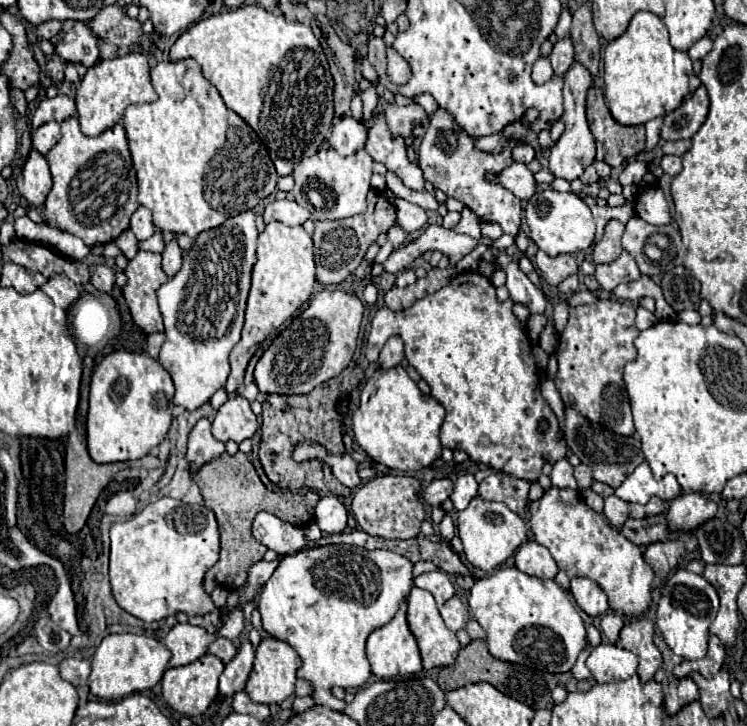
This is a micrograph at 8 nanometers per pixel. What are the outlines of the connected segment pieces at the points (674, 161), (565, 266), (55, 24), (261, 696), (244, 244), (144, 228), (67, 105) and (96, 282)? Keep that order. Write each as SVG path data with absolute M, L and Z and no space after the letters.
M663 156L661 168L669 176L677 176L681 172L681 158L679 156Z
M543 250L537 252L535 266L537 266L541 278L551 286L559 286L569 274L579 270L579 266L571 254L559 254L559 256L551 258Z
M47 20L47 22L37 26L37 36L43 40L51 40L53 36L57 36L61 32L61 26L63 24L59 20Z
M261 640L261 644L257 646L255 652L255 666L249 674L245 692L249 694L249 698L253 702L259 704L281 704L283 700L287 700L289 696L293 696L295 692L295 678L297 678L297 670L301 668L301 658L297 656L297 652L281 640Z
M253 210L237 214L225 220L225 224L221 226L201 232L195 238L195 244L191 246L189 254L185 256L181 270L157 290L159 308L165 322L165 342L159 352L159 362L175 382L177 392L173 402L177 406L197 410L199 406L209 402L209 398L219 388L225 386L225 380L229 376L229 360L227 360L229 352L241 340L243 312L251 286L251 268L255 264L255 244L257 244L257 226Z
M139 206L131 216L131 230L137 236L137 240L147 240L153 236L155 226L151 222L151 212L145 206Z
M57 94L55 98L41 100L31 124L33 124L33 128L39 128L41 124L51 122L51 120L63 122L65 118L71 118L71 116L77 116L75 102L71 98L67 98L65 94Z
M97 266L91 274L91 284L99 292L111 292L111 288L115 284L115 272L109 266Z

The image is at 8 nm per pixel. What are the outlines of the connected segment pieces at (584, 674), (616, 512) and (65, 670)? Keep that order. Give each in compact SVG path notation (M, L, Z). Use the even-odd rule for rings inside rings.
M587 644L587 646L583 648L583 652L579 654L575 666L571 668L571 672L573 672L573 676L575 676L577 680L589 680L589 678L591 678L591 672L589 672L589 668L585 666L585 660L587 660L589 654L591 654L591 644Z
M609 496L609 498L605 498L603 514L605 514L605 518L609 520L609 524L619 530L619 528L625 524L625 520L629 518L627 502L621 500L621 498L617 498L617 496Z
M65 658L59 664L61 678L71 682L73 686L85 686L87 676L89 676L89 662L83 658Z

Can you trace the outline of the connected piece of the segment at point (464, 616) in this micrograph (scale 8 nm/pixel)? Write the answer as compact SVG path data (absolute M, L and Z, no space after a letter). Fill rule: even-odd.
M453 596L441 608L441 618L449 630L457 632L457 630L465 628L469 622L469 608L459 600L459 596Z

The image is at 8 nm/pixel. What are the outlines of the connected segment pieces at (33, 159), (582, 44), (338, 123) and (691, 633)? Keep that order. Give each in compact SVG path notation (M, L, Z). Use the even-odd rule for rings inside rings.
M31 150L25 166L23 166L23 184L21 184L21 196L31 204L31 206L43 206L45 196L49 194L51 188L51 174L47 160L41 152Z
M581 4L573 12L571 38L573 38L573 46L575 46L575 60L579 60L595 78L597 66L599 66L599 36L591 22L589 4Z
M353 116L335 120L329 136L329 144L341 156L351 156L353 152L363 150L365 140L367 140L367 126L363 124L363 120L355 120Z
M679 568L667 582L657 604L657 628L661 630L667 646L685 660L699 660L707 654L709 624L719 612L717 590L699 574Z

